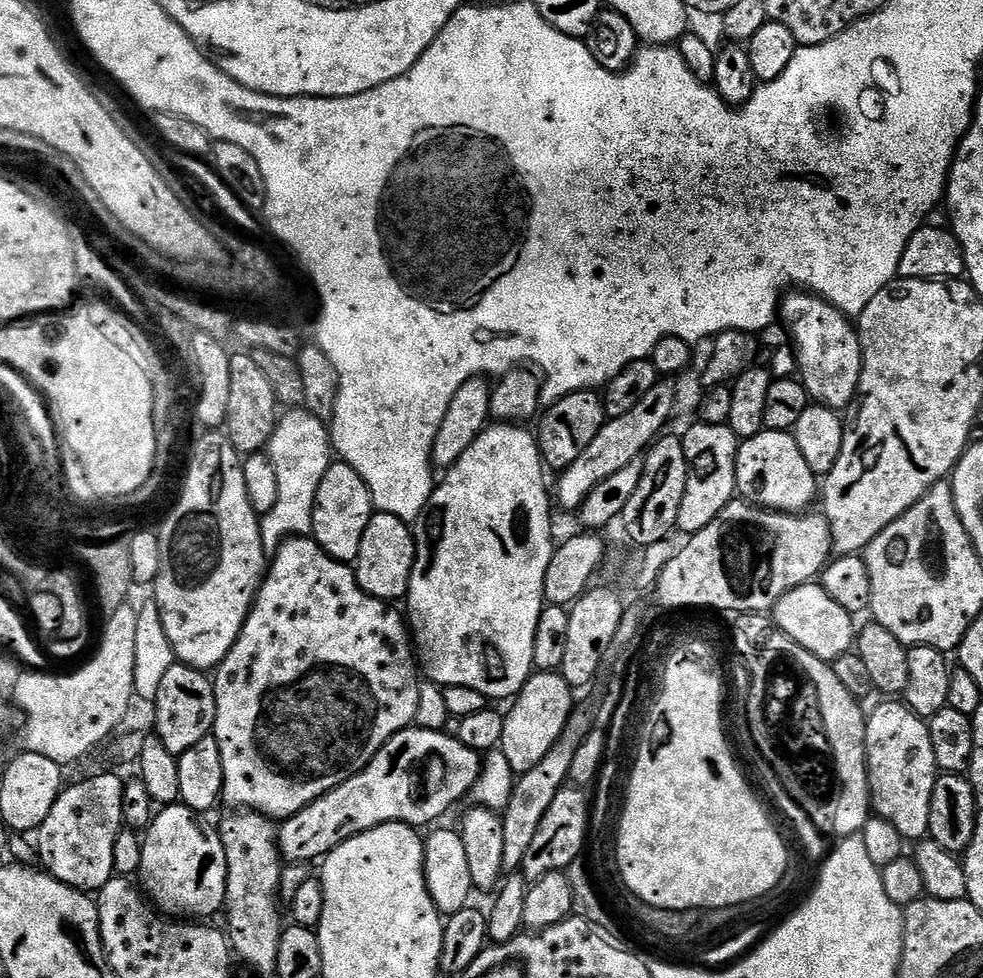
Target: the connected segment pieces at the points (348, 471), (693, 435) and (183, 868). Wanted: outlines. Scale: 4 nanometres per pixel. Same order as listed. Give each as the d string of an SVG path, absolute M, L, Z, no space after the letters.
M334 462L326 474L322 474L322 482L314 498L311 539L322 551L330 554L330 558L351 565L358 558L358 546L362 546L362 534L366 534L366 526L370 526L373 511L370 490L366 482L362 482L358 470L343 462Z
M695 423L682 436L684 453L688 463L686 494L682 494L682 506L678 510L676 528L691 534L710 526L714 518L737 495L736 450L738 438L727 424Z
M169 804L153 815L152 823L142 836L142 866L138 880L147 899L168 918L208 918L204 916L212 916L216 911L219 913L224 906L228 877L226 854L219 835L208 836L207 830L196 820L199 820L197 813L184 804Z

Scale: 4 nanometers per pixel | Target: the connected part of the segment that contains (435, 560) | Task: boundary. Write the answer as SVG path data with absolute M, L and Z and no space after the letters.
M489 423L481 432L479 438L458 458L454 467L447 469L444 484L437 483L432 490L430 502L422 510L422 514L414 521L414 535L416 537L416 557L414 570L410 574L410 586L406 597L406 620L410 625L410 635L414 641L415 651L418 653L418 664L423 675L431 683L444 688L450 686L470 686L470 690L478 690L489 701L504 700L516 697L522 686L533 674L534 662L534 634L538 634L538 618L546 607L544 599L544 583L546 570L550 567L550 558L554 551L552 544L552 508L554 500L550 495L550 488L544 485L546 465L540 456L536 445L535 435L527 427L514 424Z

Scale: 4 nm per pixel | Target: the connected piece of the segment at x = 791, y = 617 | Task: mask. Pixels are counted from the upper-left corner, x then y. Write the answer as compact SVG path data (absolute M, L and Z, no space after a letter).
M809 582L798 586L784 594L776 607L770 613L771 619L776 619L776 624L783 635L789 636L798 646L810 650L820 660L834 661L842 654L853 651L857 625L852 625L853 613L842 610L830 594L821 588L819 583Z

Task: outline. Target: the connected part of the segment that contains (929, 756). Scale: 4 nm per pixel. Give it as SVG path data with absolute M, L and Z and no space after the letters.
M880 702L876 709L867 713L866 758L868 759L868 781L872 795L872 810L890 826L898 829L905 841L919 842L928 836L930 826L930 798L934 794L938 769L934 758L934 746L930 746L930 730L925 717L916 715L903 702Z

